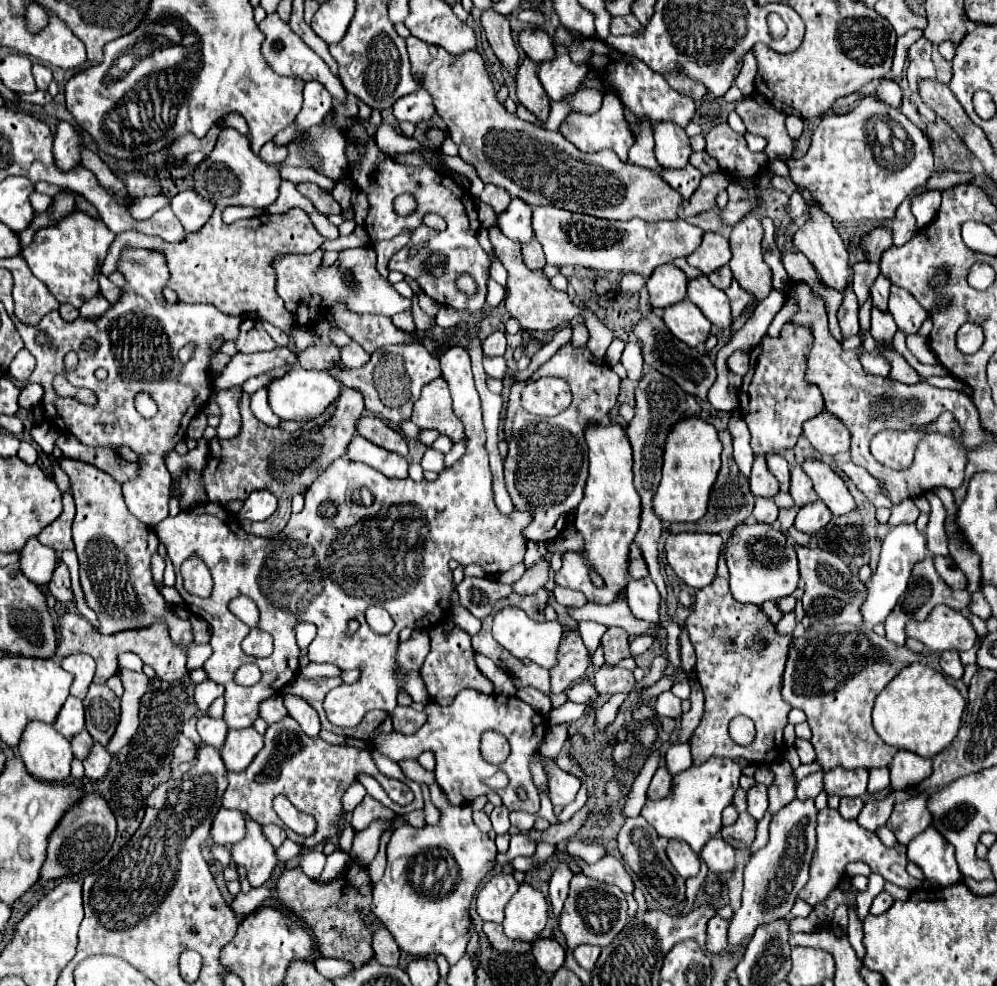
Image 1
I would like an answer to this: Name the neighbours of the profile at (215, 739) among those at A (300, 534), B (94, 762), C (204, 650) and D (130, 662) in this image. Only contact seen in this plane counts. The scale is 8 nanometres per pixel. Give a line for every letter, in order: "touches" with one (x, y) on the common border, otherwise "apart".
A: touches (226, 723)
B: apart
C: apart
D: apart

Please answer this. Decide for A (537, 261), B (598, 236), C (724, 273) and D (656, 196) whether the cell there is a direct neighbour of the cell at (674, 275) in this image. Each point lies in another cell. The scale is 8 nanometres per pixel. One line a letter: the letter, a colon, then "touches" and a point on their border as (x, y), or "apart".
A: apart
B: touches (658, 266)
C: apart
D: apart

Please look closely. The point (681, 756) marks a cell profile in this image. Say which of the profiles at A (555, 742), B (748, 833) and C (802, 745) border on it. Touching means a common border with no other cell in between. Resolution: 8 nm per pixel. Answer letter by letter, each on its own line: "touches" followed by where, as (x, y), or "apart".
A: apart
B: apart
C: apart

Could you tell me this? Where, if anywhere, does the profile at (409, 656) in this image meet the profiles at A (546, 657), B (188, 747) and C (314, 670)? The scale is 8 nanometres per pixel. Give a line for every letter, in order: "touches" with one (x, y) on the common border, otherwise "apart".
A: apart
B: apart
C: apart

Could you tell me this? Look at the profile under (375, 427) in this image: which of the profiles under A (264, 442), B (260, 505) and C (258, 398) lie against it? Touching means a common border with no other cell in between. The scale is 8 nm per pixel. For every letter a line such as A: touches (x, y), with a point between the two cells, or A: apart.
A: touches (355, 424)
B: apart
C: apart

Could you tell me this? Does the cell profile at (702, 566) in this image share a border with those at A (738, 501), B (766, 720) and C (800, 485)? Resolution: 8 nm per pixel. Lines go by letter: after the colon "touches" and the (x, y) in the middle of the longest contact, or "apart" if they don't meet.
A: touches (695, 532)
B: touches (715, 572)
C: apart

